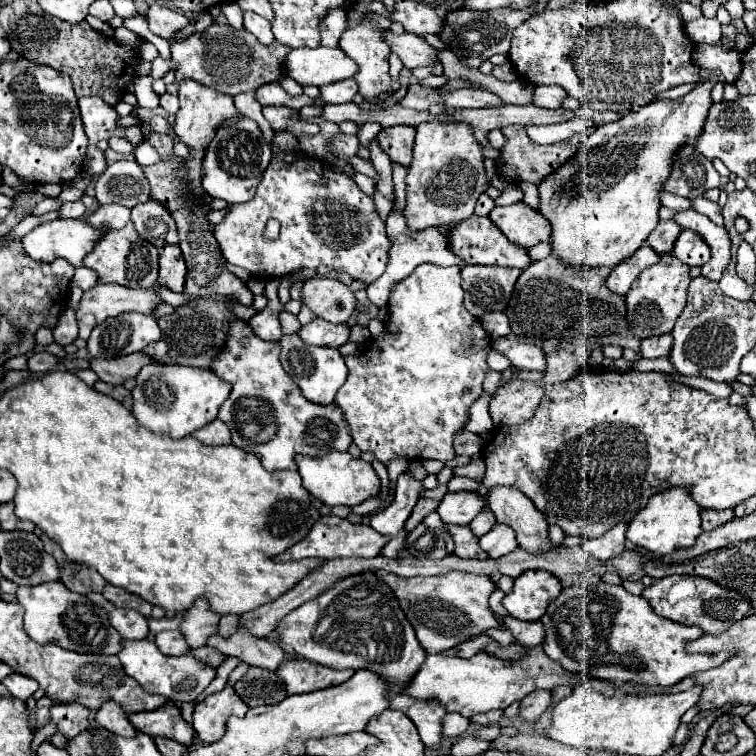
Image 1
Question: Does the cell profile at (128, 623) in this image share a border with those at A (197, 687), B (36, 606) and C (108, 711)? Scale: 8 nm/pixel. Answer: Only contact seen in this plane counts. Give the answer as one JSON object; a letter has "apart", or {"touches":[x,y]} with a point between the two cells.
{"A":{"touches":[135,639]},"B":{"touches":[114,627]},"C":"apart"}

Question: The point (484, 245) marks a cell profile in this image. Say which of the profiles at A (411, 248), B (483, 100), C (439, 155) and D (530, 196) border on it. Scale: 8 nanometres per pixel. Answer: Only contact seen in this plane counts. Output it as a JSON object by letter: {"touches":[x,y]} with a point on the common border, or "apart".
{"A":{"touches":[451,248]},"B":"apart","C":{"touches":[463,220]},"D":"apart"}

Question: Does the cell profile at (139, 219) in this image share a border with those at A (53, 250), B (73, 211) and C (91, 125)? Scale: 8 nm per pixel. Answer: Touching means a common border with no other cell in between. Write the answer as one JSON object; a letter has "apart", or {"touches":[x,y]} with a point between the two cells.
{"A":"apart","B":"apart","C":"apart"}

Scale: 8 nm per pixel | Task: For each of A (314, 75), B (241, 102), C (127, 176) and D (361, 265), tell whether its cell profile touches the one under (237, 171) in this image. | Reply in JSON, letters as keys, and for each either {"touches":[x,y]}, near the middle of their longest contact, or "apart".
{"A":"apart","B":{"touches":[259,127]},"C":"apart","D":{"touches":[256,187]}}

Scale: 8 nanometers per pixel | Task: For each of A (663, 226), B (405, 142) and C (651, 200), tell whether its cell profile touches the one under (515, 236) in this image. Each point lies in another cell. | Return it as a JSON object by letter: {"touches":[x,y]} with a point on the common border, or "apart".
{"A":"apart","B":"apart","C":{"touches":[547,221]}}

